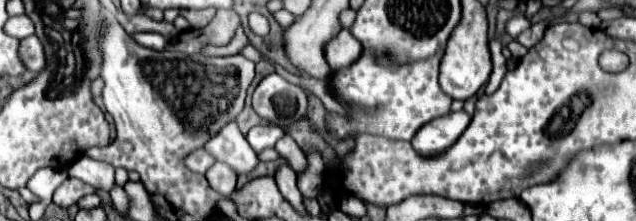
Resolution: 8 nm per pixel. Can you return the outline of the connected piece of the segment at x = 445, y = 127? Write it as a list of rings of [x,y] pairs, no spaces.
[[[457,111],[457,113],[447,113],[443,117],[431,119],[429,123],[425,123],[413,137],[413,147],[421,153],[421,155],[435,155],[445,151],[447,147],[451,147],[461,133],[467,129],[471,117],[465,111]]]

